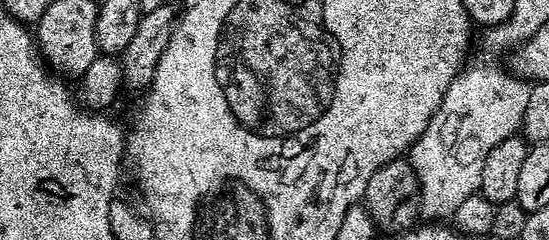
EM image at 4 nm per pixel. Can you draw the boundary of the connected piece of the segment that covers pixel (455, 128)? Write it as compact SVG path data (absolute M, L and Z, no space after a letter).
M477 63L461 70L451 81L447 93L443 93L443 101L439 109L435 109L427 129L423 129L407 152L421 190L419 211L424 218L425 215L429 218L426 220L448 220L466 197L478 194L480 171L487 153L521 130L530 84L501 67Z

